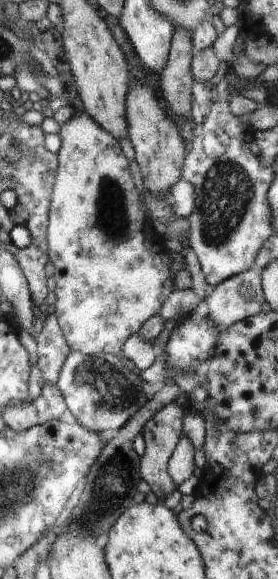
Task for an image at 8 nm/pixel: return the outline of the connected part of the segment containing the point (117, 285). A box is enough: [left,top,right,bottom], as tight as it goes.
[47,108,175,356]

